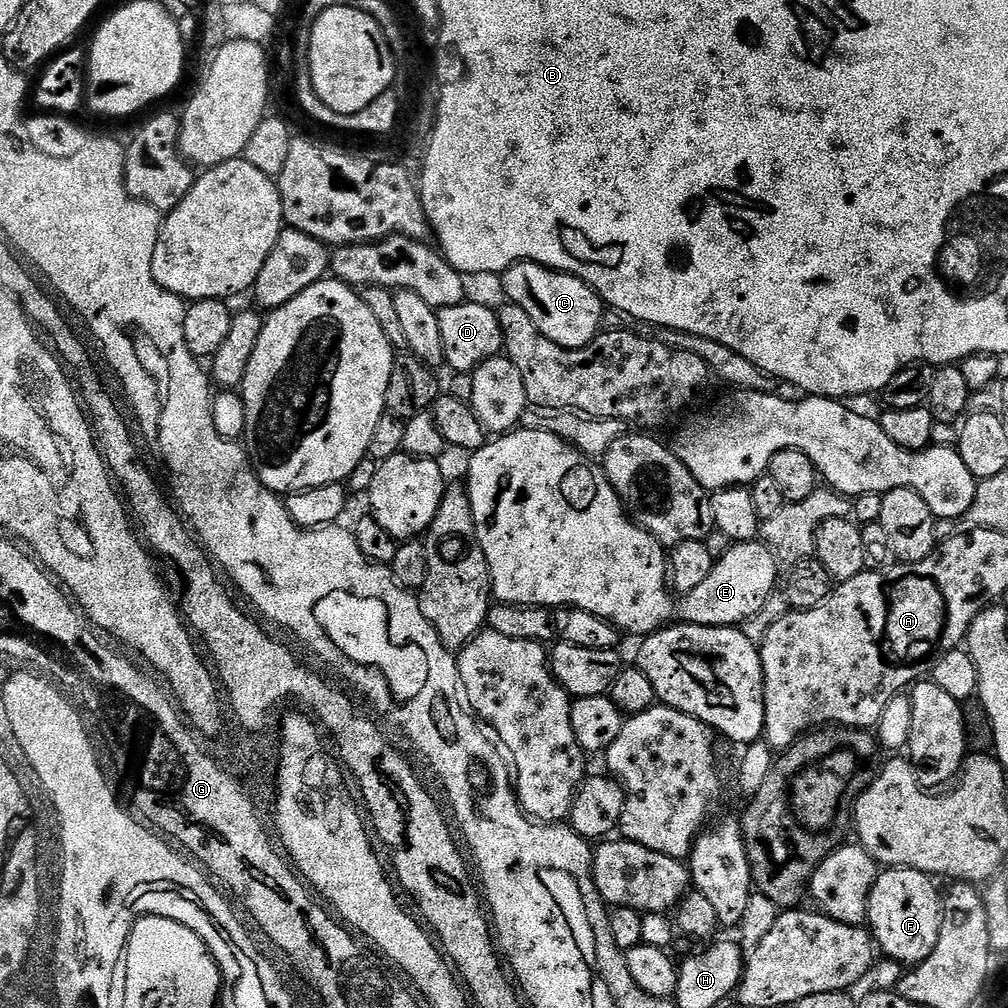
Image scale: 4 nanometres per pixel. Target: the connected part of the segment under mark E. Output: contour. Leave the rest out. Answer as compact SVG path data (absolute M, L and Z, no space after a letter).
M737 541L733 543L724 556L715 561L715 566L706 576L706 579L698 584L697 588L685 595L682 604L681 619L685 623L694 625L710 625L717 627L735 627L742 624L742 620L754 617L766 604L768 596L774 586L776 576L776 563L772 552L765 547L763 541Z

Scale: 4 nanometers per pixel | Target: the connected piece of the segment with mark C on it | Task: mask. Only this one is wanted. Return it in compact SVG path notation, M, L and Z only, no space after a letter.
M531 260L511 264L502 274L504 292L511 303L522 306L534 322L534 326L550 342L563 348L584 348L596 339L601 331L600 319L606 313L606 305L591 286L582 282L575 274L561 272L555 268L544 268Z

